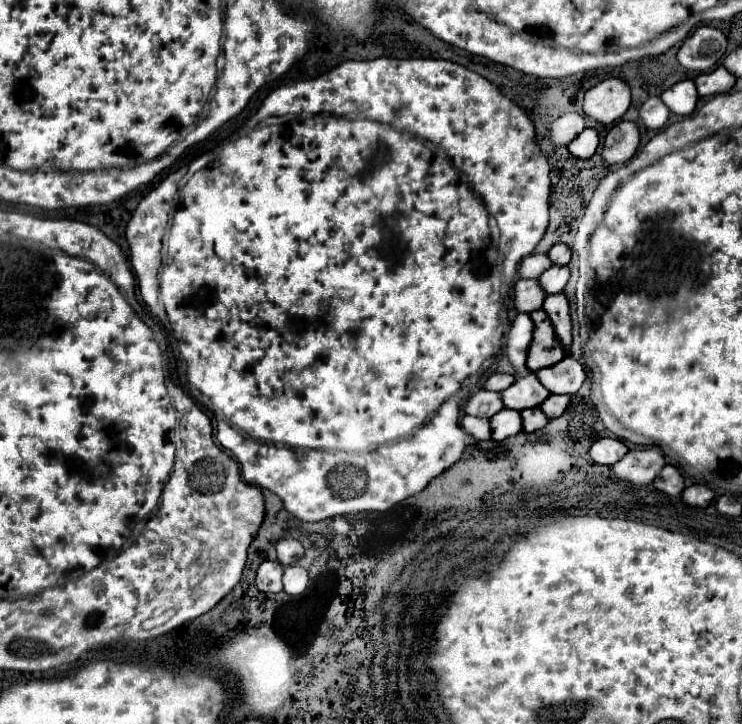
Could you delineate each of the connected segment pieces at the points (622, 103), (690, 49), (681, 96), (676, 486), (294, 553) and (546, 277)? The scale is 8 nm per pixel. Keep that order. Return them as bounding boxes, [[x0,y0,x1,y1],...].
[[584,78,630,126],[678,26,726,72],[660,80,698,116],[652,466,684,496],[276,538,304,566],[538,266,570,294]]

